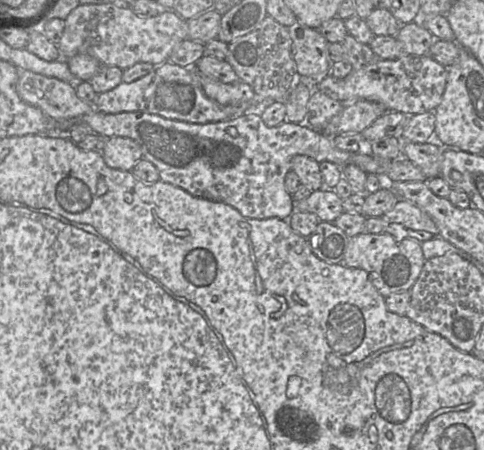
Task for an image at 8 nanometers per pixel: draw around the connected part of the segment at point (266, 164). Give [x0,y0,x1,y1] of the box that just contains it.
[53,111,393,220]

